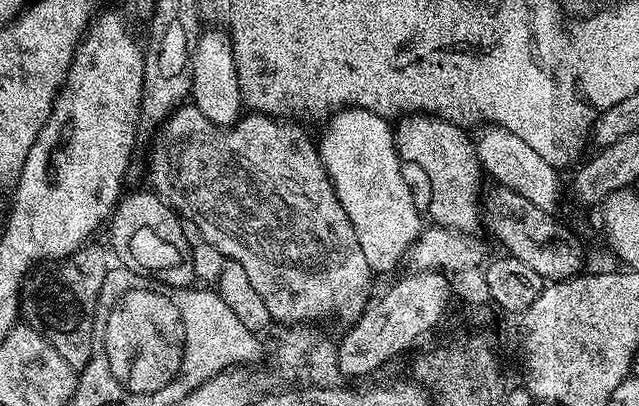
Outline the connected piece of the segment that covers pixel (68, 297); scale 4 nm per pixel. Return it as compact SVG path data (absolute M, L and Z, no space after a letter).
M85 245L67 259L61 259L55 265L44 265L33 270L28 276L20 296L20 314L23 322L33 327L38 334L56 350L58 357L71 367L83 369L92 359L92 331L96 327L96 306L102 289L102 281L106 281L106 273L110 270L110 262L100 247Z

